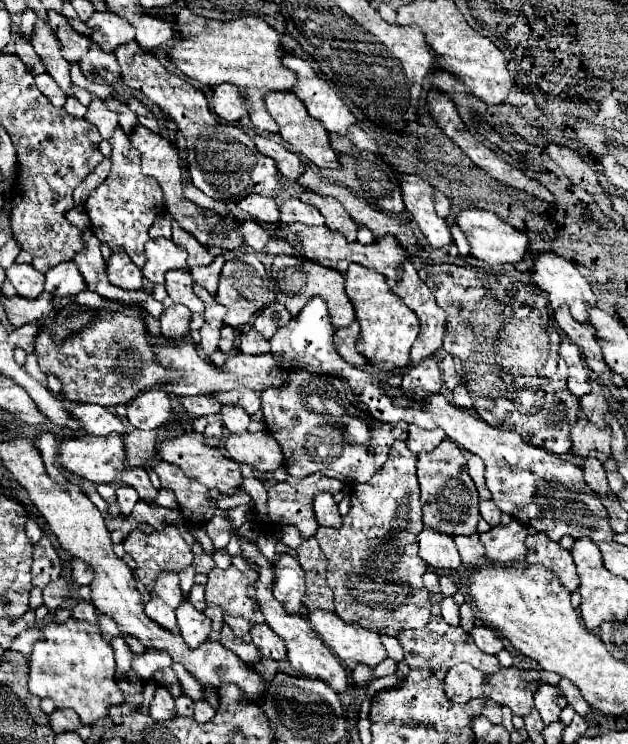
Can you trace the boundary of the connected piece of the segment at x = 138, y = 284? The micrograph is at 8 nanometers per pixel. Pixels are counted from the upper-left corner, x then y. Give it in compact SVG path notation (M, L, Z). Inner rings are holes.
M119 248L113 252L113 256L107 262L107 276L109 282L127 290L141 290L143 288L143 272L133 264L129 254Z

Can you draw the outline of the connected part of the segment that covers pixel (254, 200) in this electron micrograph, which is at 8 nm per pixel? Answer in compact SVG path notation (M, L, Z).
M245 196L243 200L239 200L239 208L257 218L259 222L279 224L279 208L275 200L267 200L263 196Z

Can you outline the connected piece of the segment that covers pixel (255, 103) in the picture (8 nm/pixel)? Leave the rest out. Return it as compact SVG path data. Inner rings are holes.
M187 8L177 12L177 30L181 32L181 40L169 52L177 68L207 86L219 86L223 82L235 84L247 98L253 126L263 132L277 132L277 122L267 114L265 96L269 92L291 92L297 86L297 74L281 62L285 50L279 44L279 32L261 16L243 16L231 22L221 22L201 18Z

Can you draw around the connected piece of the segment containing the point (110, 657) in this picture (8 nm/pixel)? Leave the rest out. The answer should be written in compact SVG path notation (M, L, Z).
M69 618L67 622L55 622L49 620L41 626L43 640L39 640L33 648L33 654L29 656L29 690L39 698L51 698L57 708L73 708L83 724L93 724L95 720L103 718L107 714L107 708L111 704L121 704L123 694L117 688L115 682L115 652L109 642L105 642L103 634L97 626Z

